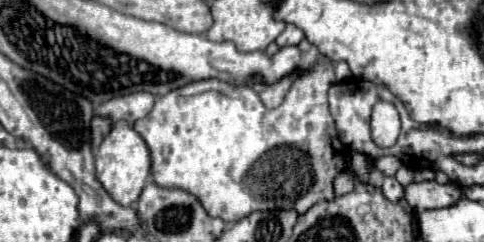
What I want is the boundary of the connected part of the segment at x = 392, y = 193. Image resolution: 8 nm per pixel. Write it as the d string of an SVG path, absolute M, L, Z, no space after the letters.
M385 178L383 182L383 194L391 200L391 202L399 202L405 196L405 188L395 180L395 178Z

